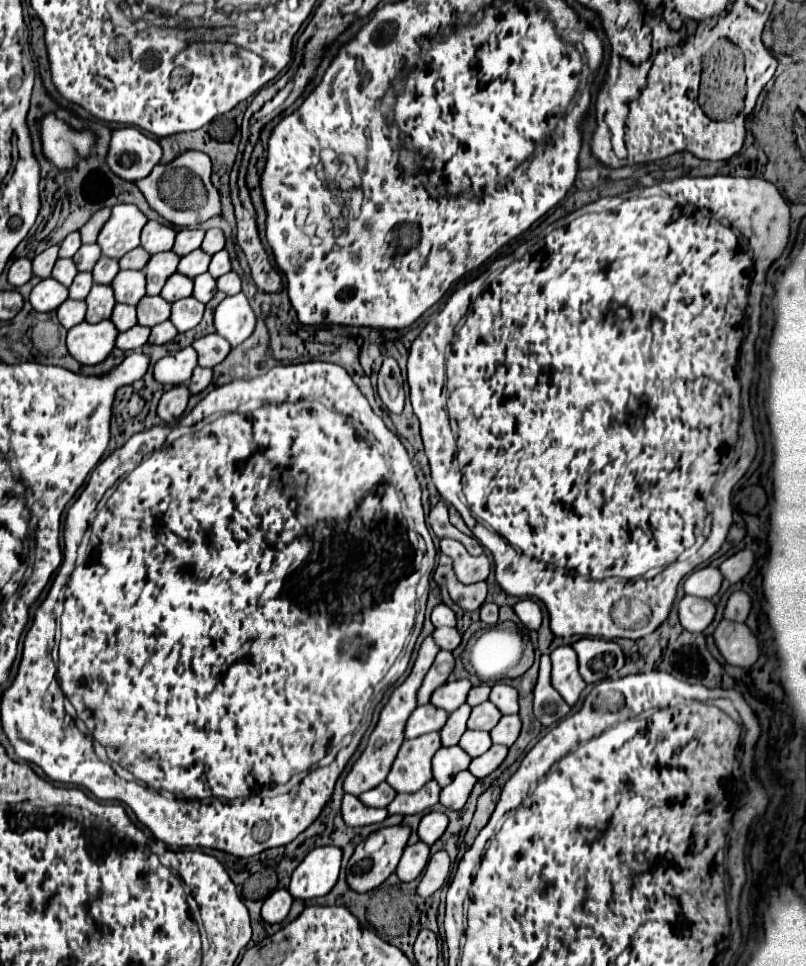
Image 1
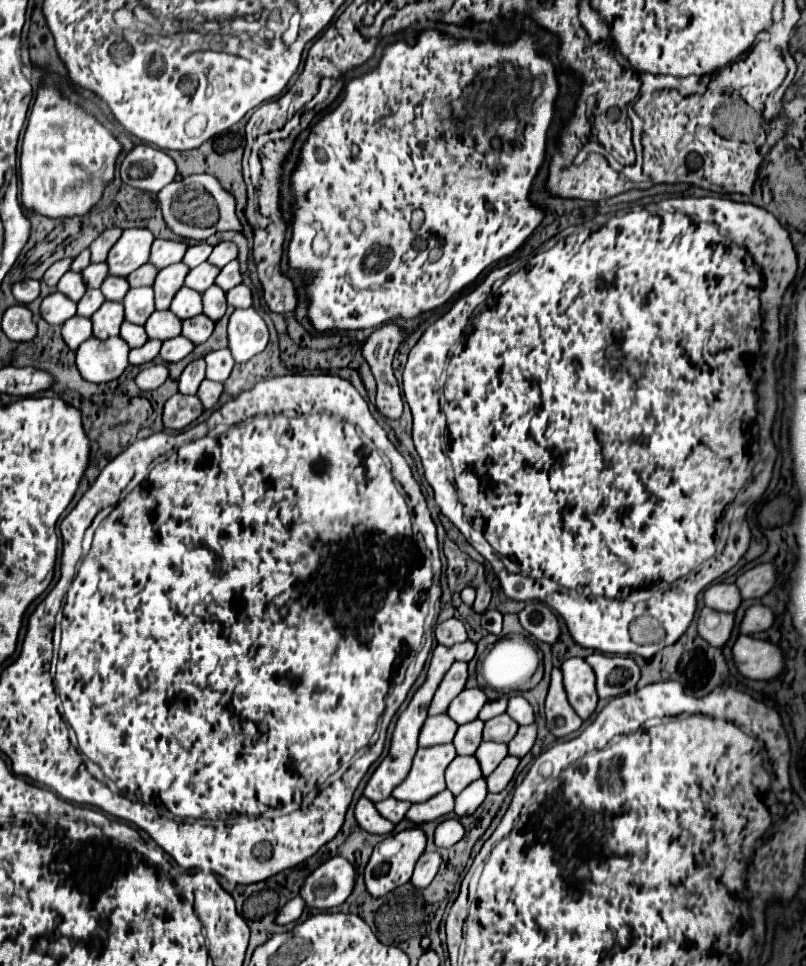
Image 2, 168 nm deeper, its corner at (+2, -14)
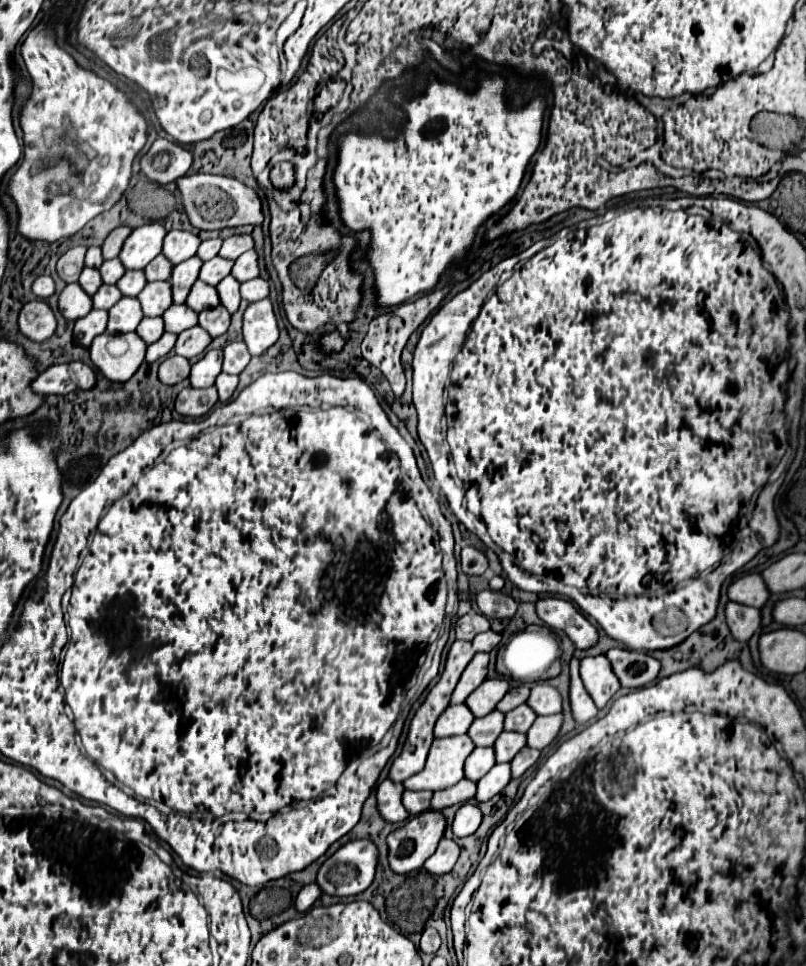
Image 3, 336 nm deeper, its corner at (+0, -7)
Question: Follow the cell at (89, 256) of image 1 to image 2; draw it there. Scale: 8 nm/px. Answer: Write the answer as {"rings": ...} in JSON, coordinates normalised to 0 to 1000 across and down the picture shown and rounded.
{"rings":[[[130,271],[128,273],[110,273],[100,284],[103,284],[108,298],[123,298],[128,294],[130,286],[135,284],[135,277]]]}

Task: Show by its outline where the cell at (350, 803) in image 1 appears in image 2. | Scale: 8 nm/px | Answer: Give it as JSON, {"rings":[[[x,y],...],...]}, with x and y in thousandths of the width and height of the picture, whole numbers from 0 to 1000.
{"rings":[[[448,826],[440,834],[440,847],[445,851],[445,855],[460,863],[485,863],[490,853],[483,851],[480,847],[475,847],[468,836],[465,830],[460,830],[458,826]]]}

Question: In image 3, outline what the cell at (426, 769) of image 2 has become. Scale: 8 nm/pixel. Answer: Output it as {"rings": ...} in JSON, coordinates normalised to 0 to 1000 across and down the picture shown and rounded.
{"rings":[[[579,761],[537,765],[527,794],[507,804],[500,815],[510,819],[545,819],[565,813],[574,806],[574,788],[587,775],[589,771]]]}

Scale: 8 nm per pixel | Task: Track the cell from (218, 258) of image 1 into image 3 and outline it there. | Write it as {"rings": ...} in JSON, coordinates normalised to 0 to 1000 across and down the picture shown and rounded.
{"rings":[[[311,258],[306,262],[301,262],[299,266],[292,268],[292,274],[287,278],[287,285],[301,293],[301,291],[309,291],[309,289],[316,289],[321,285],[321,276],[319,276],[319,262]]]}

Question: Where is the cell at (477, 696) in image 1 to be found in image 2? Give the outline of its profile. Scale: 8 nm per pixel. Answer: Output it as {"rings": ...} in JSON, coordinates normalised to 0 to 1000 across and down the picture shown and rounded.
{"rings":[[[622,720],[617,725],[607,725],[607,729],[602,729],[602,733],[597,735],[594,745],[602,745],[604,747],[604,745],[624,739],[629,735],[629,729],[632,729],[632,720]]]}

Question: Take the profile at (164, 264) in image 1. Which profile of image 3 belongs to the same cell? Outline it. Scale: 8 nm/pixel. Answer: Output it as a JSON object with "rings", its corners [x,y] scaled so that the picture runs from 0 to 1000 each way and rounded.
{"rings":[[[237,266],[222,274],[215,274],[215,281],[210,287],[210,293],[215,299],[215,314],[230,314],[230,307],[247,285],[249,272],[252,270],[247,266]]]}

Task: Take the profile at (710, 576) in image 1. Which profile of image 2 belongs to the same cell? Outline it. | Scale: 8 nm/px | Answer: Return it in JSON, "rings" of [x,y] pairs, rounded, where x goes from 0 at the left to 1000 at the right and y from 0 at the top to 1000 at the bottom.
{"rings":[[[885,605],[875,611],[875,627],[895,634],[914,634],[919,627],[919,615],[914,605]]]}

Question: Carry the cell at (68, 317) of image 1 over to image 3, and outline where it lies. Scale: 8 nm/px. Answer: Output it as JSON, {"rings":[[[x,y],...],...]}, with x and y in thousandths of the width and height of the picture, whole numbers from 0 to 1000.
{"rings":[[[115,320],[108,328],[100,328],[93,332],[93,339],[91,339],[91,345],[93,345],[93,351],[98,357],[103,359],[110,359],[113,353],[130,345],[130,339],[133,339],[133,322],[123,322],[123,320]]]}

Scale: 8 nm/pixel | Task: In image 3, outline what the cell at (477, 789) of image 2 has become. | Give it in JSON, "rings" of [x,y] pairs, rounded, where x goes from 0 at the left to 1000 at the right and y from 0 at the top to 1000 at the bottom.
{"rings":[[[622,790],[622,792],[612,792],[612,796],[597,804],[592,808],[592,821],[589,821],[589,829],[599,831],[607,829],[612,823],[622,821],[624,815],[634,808],[634,798],[632,798],[632,790]]]}

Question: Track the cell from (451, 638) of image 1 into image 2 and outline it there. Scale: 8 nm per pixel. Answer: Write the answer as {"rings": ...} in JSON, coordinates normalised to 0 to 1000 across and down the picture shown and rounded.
{"rings":[[[572,665],[572,667],[565,667],[562,671],[560,671],[560,675],[565,677],[565,681],[567,683],[574,683],[574,685],[582,685],[587,679],[589,679],[589,675],[592,675],[592,667],[589,665]]]}

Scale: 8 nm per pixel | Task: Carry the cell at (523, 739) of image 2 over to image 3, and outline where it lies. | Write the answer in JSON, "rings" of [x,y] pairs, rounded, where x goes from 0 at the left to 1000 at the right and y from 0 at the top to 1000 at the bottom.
{"rings":[[[679,740],[679,742],[666,742],[659,755],[654,757],[654,771],[661,775],[674,775],[679,773],[694,759],[699,742],[696,740]]]}

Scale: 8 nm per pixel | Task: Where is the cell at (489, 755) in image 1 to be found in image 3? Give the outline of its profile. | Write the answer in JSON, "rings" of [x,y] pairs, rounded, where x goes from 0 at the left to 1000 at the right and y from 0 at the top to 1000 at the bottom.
{"rings":[[[649,773],[639,784],[636,784],[636,788],[634,788],[634,802],[636,802],[636,806],[641,806],[641,804],[646,804],[666,786],[669,786],[669,777],[666,775],[659,775],[659,773]]]}

